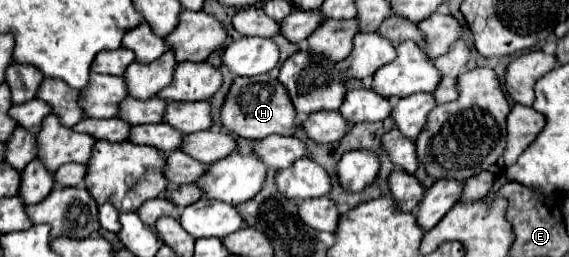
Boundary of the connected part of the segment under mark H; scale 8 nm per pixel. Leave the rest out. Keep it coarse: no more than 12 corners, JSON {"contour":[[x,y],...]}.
{"contour":[[267,74],[235,78],[221,126],[261,140],[293,136],[297,112]]}

